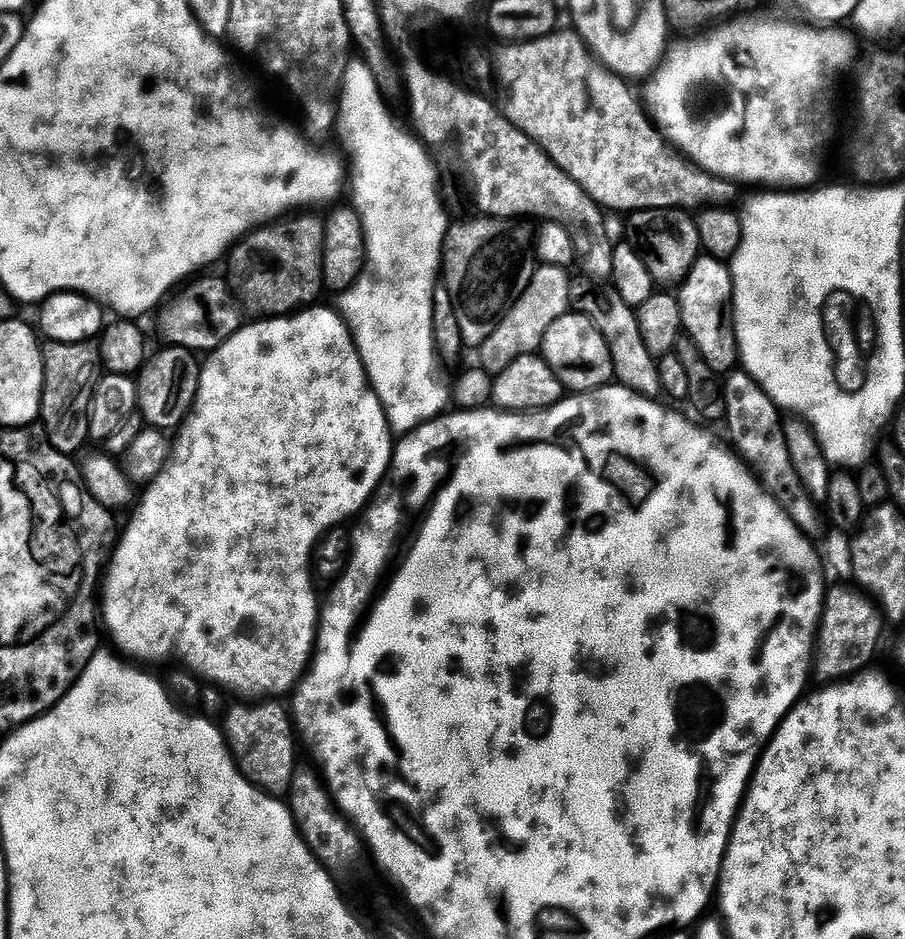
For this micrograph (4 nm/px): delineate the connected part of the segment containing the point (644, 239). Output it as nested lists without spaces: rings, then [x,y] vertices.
[[[651,208],[633,212],[627,217],[627,243],[646,262],[653,285],[672,290],[684,283],[694,262],[702,254],[696,220],[682,208]]]

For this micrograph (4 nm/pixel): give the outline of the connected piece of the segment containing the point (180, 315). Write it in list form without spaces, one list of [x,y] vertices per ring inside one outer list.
[[[212,274],[201,275],[187,286],[181,287],[158,312],[160,332],[168,339],[165,341],[178,348],[188,348],[194,354],[215,352],[242,327],[242,308],[230,291],[227,279],[220,277],[219,280],[216,276],[208,275]]]

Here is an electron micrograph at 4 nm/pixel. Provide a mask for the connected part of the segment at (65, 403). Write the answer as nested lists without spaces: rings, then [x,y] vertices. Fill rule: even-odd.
[[[49,343],[46,348],[44,362],[44,389],[40,399],[40,418],[44,433],[48,435],[48,443],[53,444],[57,452],[76,454],[83,444],[89,443],[88,439],[88,411],[92,401],[92,390],[102,372],[101,352],[95,343],[83,344],[58,344]]]

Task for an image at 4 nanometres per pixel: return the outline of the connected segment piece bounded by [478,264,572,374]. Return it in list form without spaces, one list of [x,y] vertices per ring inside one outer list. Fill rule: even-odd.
[[[553,264],[537,267],[534,278],[530,278],[530,286],[526,286],[522,298],[518,298],[506,318],[498,322],[498,330],[494,330],[494,334],[490,334],[490,338],[480,344],[478,364],[481,369],[495,374],[506,370],[510,362],[518,362],[518,358],[540,352],[542,342],[546,338],[546,330],[550,330],[550,326],[558,322],[558,318],[570,311],[571,304],[568,303],[572,300],[572,284],[568,281],[568,274],[565,269],[555,268]]]

